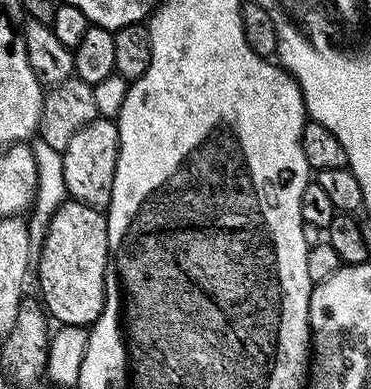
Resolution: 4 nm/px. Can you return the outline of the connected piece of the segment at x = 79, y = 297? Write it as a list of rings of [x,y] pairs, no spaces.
[[[66,201],[51,217],[45,240],[35,259],[35,283],[41,286],[41,299],[50,320],[58,319],[61,325],[88,328],[103,313],[105,304],[105,270],[109,264],[109,242],[105,215],[96,207],[76,201]]]

